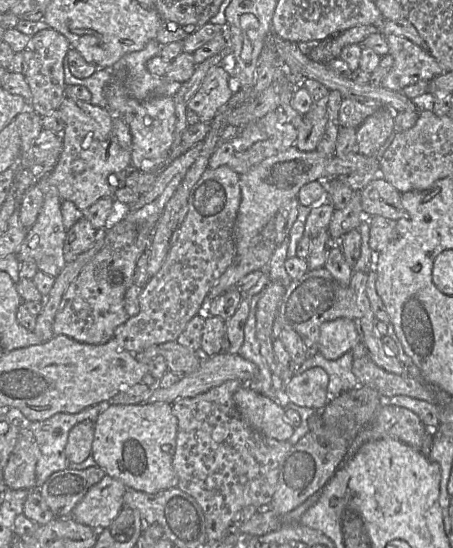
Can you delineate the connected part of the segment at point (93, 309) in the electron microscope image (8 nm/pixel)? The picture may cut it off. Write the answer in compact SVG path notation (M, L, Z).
M198 142L181 156L176 158L160 172L152 188L140 195L139 200L132 206L128 206L127 212L120 212L104 228L108 229L104 247L81 270L78 277L70 284L65 292L53 322L54 335L65 335L78 342L99 345L108 342L114 337L115 329L129 318L124 308L124 297L127 289L134 284L136 263L142 253L150 249L157 223L172 198L186 173L193 165L203 148L203 142Z

